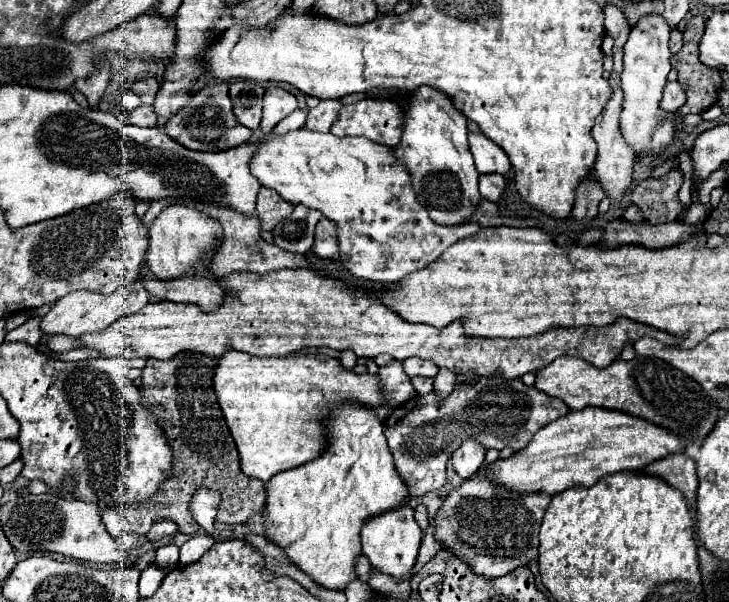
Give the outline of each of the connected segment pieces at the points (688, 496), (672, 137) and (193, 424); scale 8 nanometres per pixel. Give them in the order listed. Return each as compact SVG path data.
M677 452L671 456L659 458L637 472L645 476L657 476L667 484L671 484L673 488L677 488L679 492L683 492L691 514L695 514L695 490L699 480L697 480L695 460L691 456L687 456L685 452Z
M645 16L631 30L629 40L625 44L623 56L623 72L621 72L621 90L623 90L623 110L619 116L619 126L625 136L627 146L639 156L663 156L663 152L679 140L679 120L671 112L663 112L659 108L661 92L667 82L667 74L671 70L669 64L669 26L661 16Z
M179 352L171 360L147 358L143 368L143 382L139 386L139 400L159 422L167 444L173 452L173 474L163 482L163 488L143 508L121 508L121 516L131 532L145 534L157 518L173 518L179 532L194 535L199 524L189 512L189 500L199 486L221 492L221 506L217 520L223 524L243 524L247 518L259 514L265 504L265 486L261 480L249 478L239 466L239 452L225 424L219 400L215 396L211 376L215 374L215 358L197 352Z

